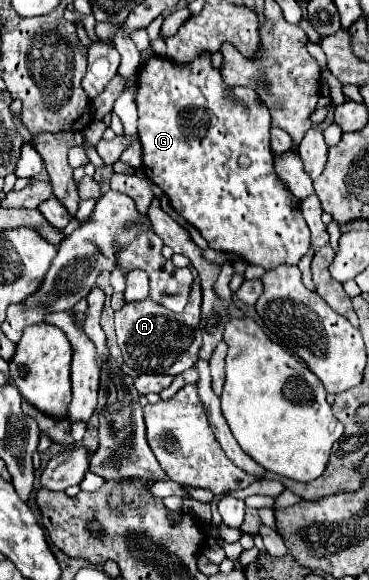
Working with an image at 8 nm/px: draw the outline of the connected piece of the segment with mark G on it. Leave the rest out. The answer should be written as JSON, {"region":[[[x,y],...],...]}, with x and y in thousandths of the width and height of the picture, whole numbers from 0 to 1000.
{"region":[[[550,88],[512,109],[474,109],[447,95],[398,102],[371,129],[366,178],[377,191],[377,236],[388,253],[388,298],[458,340],[463,357],[496,371],[572,422],[572,429],[648,436],[724,467],[756,453],[805,457],[837,433],[837,391],[816,367],[789,360],[789,333],[767,326],[740,291],[729,257],[729,191],[680,150],[631,150],[642,174],[610,167],[615,147],[572,112],[572,91]]]}

